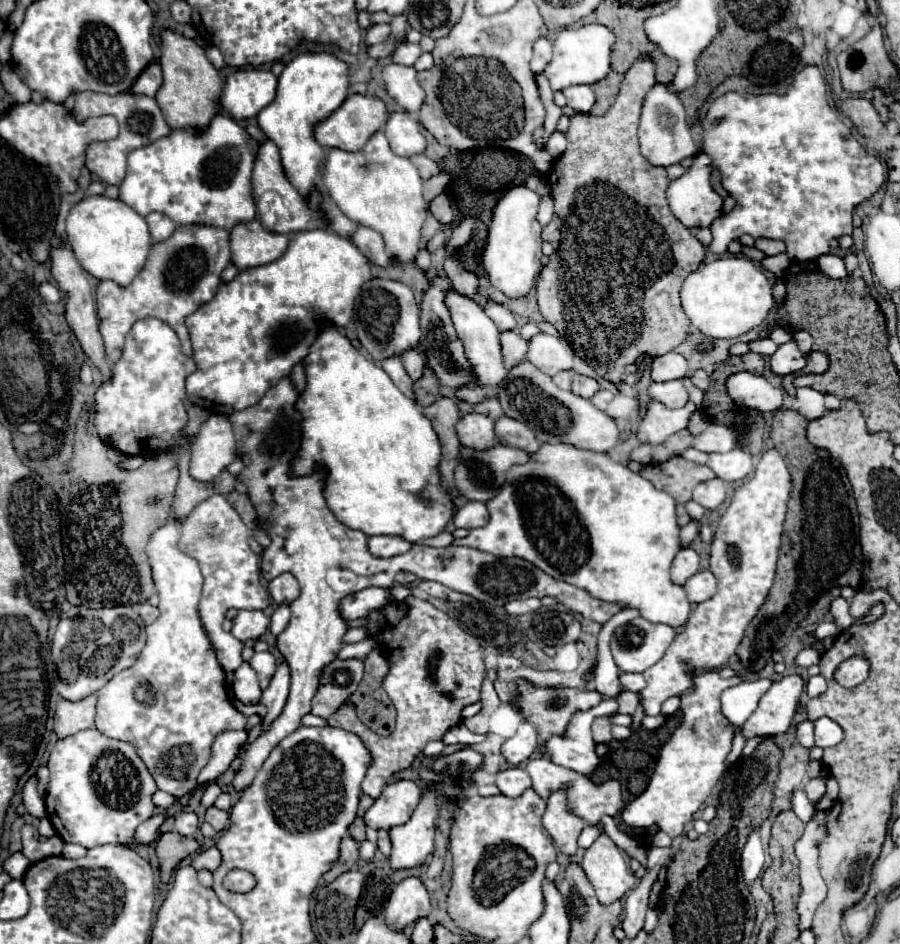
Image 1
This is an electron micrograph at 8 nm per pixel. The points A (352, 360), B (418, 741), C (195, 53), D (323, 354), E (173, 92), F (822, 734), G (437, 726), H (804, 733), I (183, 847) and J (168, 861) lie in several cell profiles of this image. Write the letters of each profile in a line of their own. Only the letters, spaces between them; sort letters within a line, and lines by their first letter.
A D
B G
C E
F
H
I J

